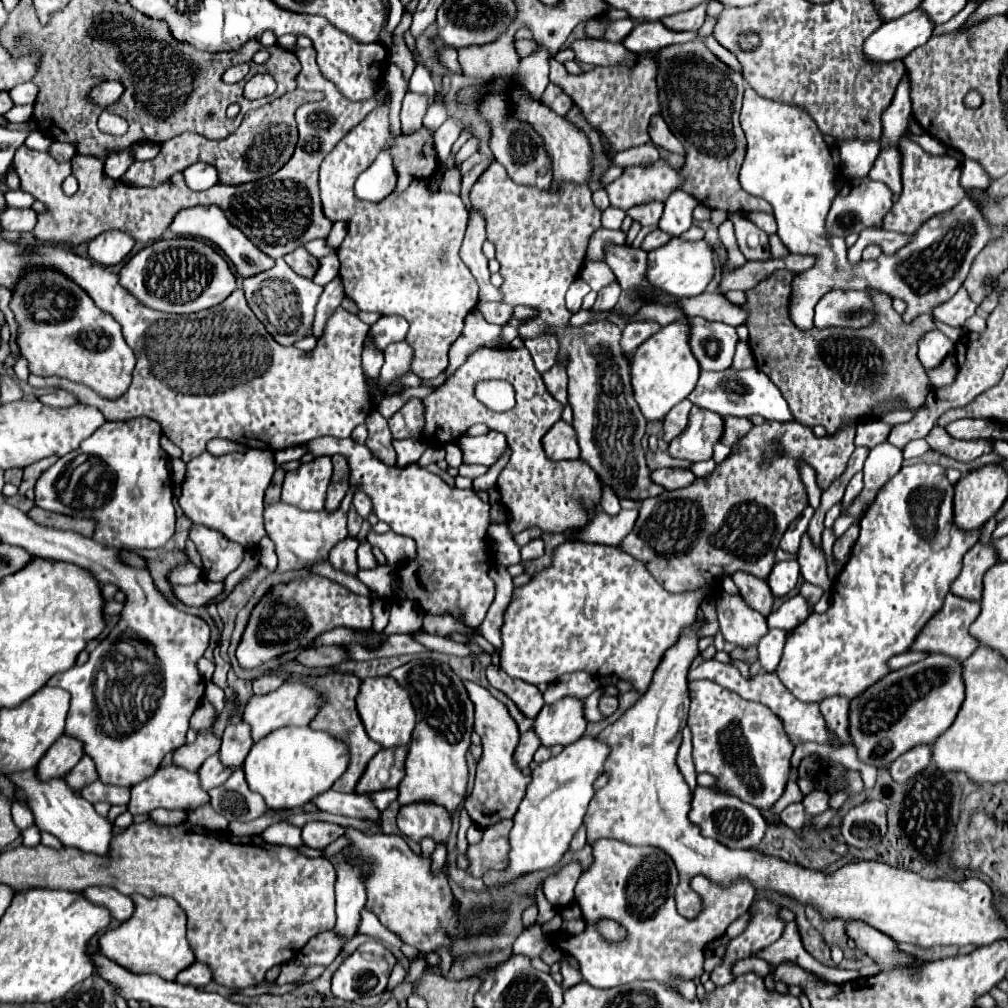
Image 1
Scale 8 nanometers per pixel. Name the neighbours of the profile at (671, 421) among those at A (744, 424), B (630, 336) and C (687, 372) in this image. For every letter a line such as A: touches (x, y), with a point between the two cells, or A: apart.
A: apart
B: apart
C: touches (673, 406)

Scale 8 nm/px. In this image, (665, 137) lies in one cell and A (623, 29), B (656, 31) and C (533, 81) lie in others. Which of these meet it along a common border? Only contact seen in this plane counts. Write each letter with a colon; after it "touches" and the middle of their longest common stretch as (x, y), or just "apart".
A: apart
B: apart
C: apart

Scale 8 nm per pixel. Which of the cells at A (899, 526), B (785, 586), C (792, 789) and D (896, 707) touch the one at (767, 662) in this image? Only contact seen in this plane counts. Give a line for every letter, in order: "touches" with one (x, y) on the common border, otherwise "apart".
A: touches (782, 654)
B: apart
C: apart
D: apart

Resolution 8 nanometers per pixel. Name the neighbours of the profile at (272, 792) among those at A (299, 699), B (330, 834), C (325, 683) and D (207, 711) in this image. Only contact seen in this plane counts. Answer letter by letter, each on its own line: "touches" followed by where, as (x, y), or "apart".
A: touches (279, 729)
B: apart
C: touches (336, 739)
D: apart

